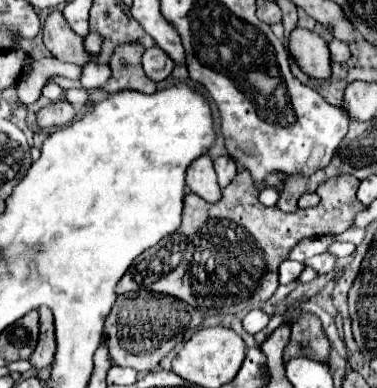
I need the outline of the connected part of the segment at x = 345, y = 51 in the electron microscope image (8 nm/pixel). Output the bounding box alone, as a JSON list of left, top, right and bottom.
[329,40,349,62]

